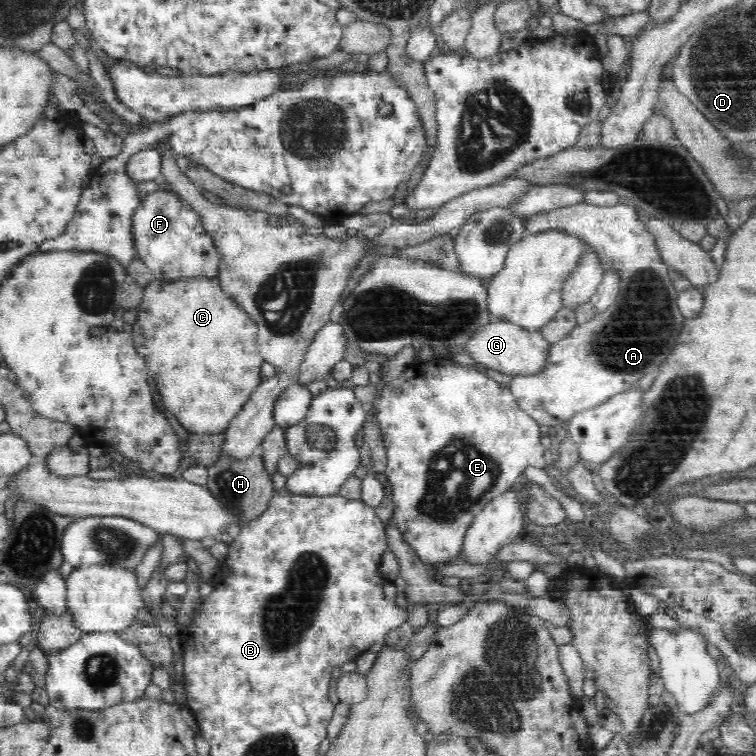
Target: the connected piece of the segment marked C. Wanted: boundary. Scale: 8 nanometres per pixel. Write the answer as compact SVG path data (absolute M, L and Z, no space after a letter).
M217 277L180 278L178 281L163 282L153 278L144 286L143 299L138 308L138 317L132 323L132 338L138 354L144 358L147 364L147 372L156 382L156 388L164 401L164 407L176 418L176 420L193 434L216 435L224 434L230 422L243 410L243 407L250 401L254 389L261 384L260 366L264 364L264 359L259 353L258 342L256 342L256 323L245 313L245 310L238 306L228 294L221 289L221 284Z

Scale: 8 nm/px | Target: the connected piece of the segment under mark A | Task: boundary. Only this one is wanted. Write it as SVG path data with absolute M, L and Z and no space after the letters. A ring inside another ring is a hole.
M622 201L616 206L594 206L582 202L550 213L534 214L524 225L525 234L564 230L576 235L599 254L604 269L613 270L620 277L619 293L614 304L597 313L598 316L594 315L587 323L578 323L564 338L552 343L546 368L534 375L513 376L508 385L522 411L526 411L540 426L554 428L569 422L578 412L603 404L608 398L634 388L634 384L646 374L653 375L672 352L685 318L677 305L678 292L672 284L670 268L659 253L658 239L648 230L645 217L631 203Z

